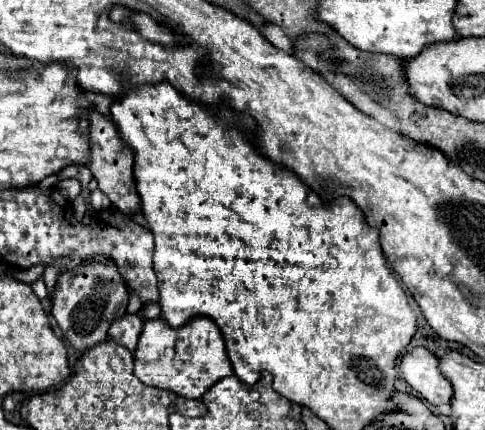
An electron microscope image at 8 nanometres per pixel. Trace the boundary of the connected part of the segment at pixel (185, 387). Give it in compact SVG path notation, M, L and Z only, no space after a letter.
M195 316L181 328L169 326L163 318L145 320L133 356L133 372L143 384L173 390L185 398L201 398L215 382L233 374L221 330L205 316Z

